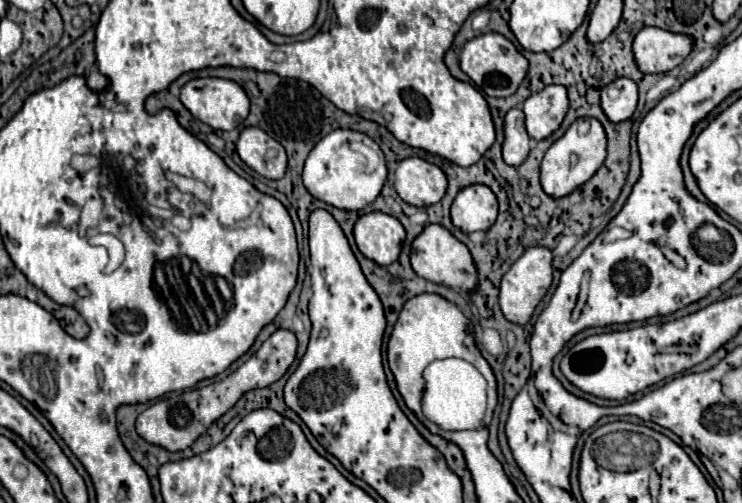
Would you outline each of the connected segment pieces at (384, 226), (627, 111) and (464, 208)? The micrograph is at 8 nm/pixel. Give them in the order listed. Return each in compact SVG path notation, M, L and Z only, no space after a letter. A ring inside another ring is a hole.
M382 211L366 213L354 225L354 239L360 253L378 265L390 265L398 259L404 237L400 221Z
M620 77L600 91L600 107L610 123L630 119L638 103L638 87L632 79Z
M486 185L464 187L452 203L452 223L464 233L486 231L496 221L498 201Z

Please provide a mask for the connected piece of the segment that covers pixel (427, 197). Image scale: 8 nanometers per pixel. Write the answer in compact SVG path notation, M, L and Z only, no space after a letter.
M408 157L398 163L394 187L402 201L414 207L428 207L444 197L448 181L438 165L420 157Z

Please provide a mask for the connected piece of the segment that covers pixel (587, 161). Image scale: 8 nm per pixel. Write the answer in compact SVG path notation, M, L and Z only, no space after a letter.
M576 119L568 131L550 145L540 163L540 185L552 199L562 199L584 185L606 159L606 133L596 119Z

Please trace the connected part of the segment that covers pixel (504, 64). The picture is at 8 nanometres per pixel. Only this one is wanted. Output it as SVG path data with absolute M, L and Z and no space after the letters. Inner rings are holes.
M486 33L486 35L478 35L466 41L460 53L460 67L476 83L476 87L484 91L486 95L508 97L516 93L520 81L526 77L528 61L506 37L502 37L500 33Z

